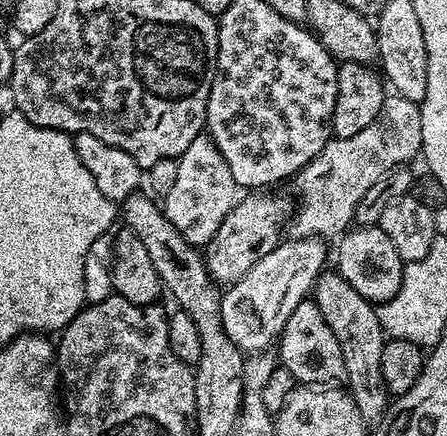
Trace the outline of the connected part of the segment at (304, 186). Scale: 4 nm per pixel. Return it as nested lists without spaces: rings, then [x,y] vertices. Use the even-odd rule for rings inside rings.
[[[385,96],[382,111],[378,111],[378,119],[374,119],[370,127],[358,131],[358,135],[353,137],[329,140],[324,150],[296,174],[294,184],[300,203],[298,199],[290,221],[291,236],[339,238],[353,224],[362,195],[366,195],[366,191],[370,191],[382,175],[407,166],[408,160],[420,153],[421,147],[422,115],[419,104],[405,97]]]

